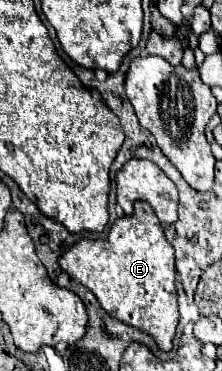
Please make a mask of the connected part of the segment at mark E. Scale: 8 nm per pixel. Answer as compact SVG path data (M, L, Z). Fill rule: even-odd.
M136 202L134 204L134 214L132 216L124 216L118 218L106 240L80 240L76 242L68 252L64 252L60 256L60 266L66 274L70 274L70 278L74 278L76 282L84 284L100 302L100 306L116 320L130 324L146 334L150 334L158 348L162 352L170 352L172 350L172 338L174 338L174 330L178 326L180 314L178 314L178 294L176 294L176 270L174 270L174 248L170 246L170 242L164 236L162 224L156 218L154 210L150 208L148 202Z

